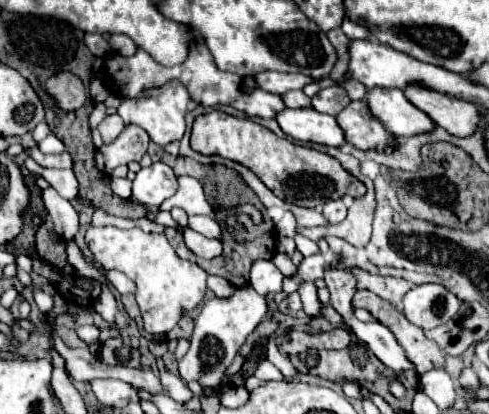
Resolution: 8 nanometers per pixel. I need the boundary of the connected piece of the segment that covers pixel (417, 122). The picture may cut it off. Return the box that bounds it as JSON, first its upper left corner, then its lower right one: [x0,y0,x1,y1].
[366,87,436,137]

